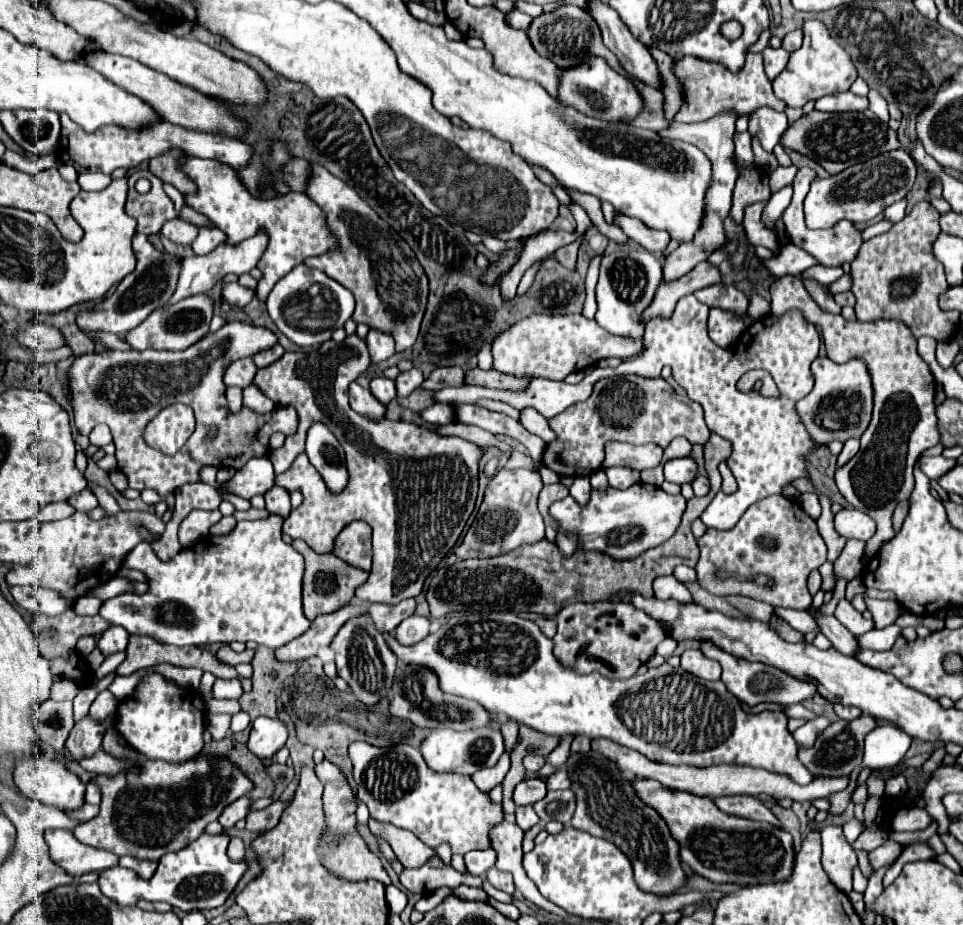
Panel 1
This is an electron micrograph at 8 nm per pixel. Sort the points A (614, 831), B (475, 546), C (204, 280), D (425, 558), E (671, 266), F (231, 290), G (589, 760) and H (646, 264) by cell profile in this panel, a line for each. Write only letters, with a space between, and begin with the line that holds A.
A G
B
C
D
E
F
H

